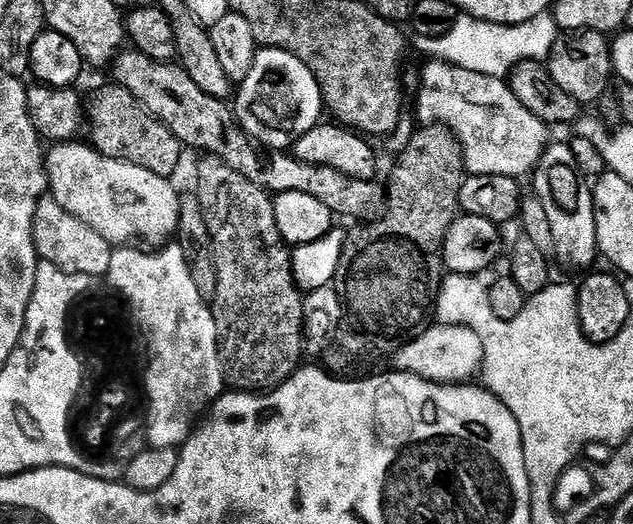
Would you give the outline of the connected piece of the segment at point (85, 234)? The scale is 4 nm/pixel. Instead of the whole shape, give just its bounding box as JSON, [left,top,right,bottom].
[31,197,112,276]

